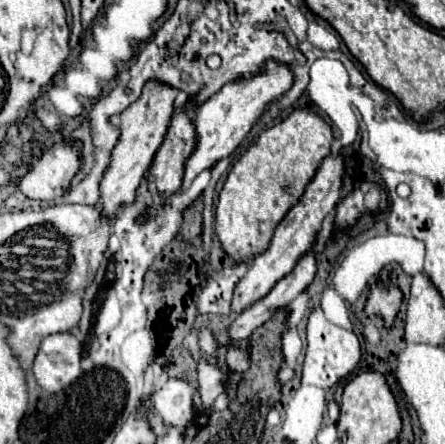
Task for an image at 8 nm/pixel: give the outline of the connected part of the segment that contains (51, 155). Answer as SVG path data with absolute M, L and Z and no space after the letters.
M60 142L20 178L18 188L32 200L54 200L62 196L80 168L80 144Z

